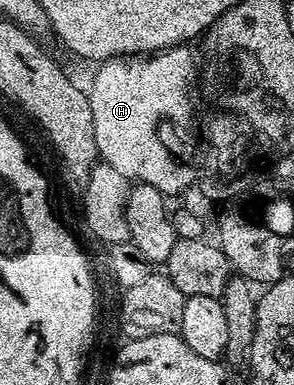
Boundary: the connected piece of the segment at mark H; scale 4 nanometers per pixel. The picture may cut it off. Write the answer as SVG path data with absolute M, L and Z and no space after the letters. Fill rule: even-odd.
M179 46L165 52L107 60L97 65L98 73L88 87L101 163L120 170L128 181L156 186L167 198L189 186L189 167L180 161L170 164L170 156L158 148L158 140L154 140L150 128L154 128L154 108L166 108L170 104L174 84L182 84L182 76L186 76L186 68L190 68L194 56L189 47Z

